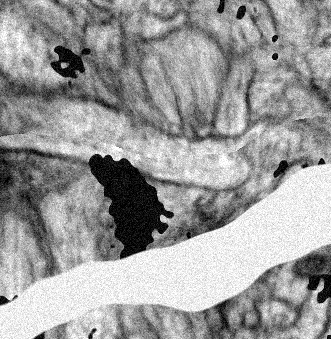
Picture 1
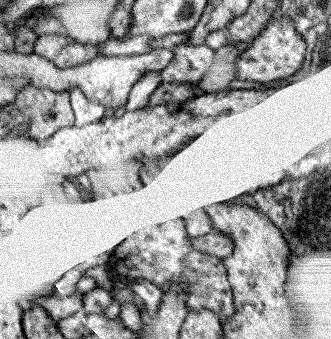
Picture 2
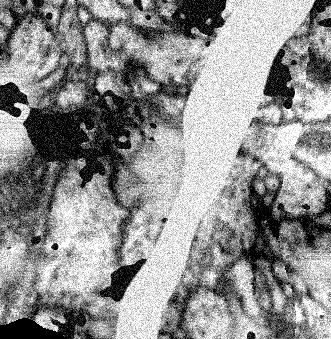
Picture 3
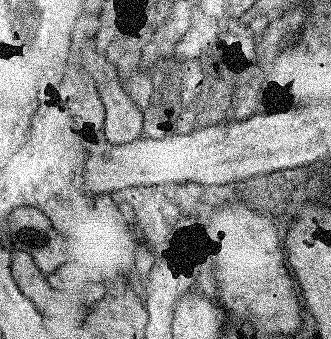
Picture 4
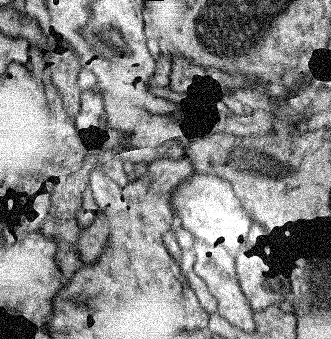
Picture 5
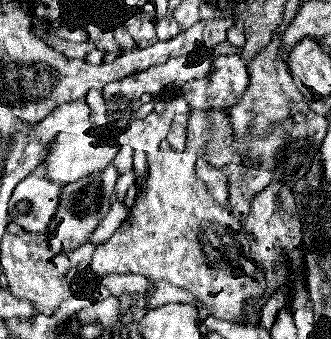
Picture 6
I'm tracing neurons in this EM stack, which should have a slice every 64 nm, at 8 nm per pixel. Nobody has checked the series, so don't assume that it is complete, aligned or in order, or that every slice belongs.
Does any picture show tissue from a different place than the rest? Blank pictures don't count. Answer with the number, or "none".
none

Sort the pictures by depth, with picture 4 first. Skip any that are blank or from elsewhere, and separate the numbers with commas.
4, 1, 2, 3, 5, 6

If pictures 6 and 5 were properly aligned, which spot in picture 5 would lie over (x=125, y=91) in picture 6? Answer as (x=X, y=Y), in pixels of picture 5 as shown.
(x=152, y=164)

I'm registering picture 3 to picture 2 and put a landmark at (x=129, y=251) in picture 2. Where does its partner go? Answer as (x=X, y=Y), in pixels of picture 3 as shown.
(x=245, y=209)

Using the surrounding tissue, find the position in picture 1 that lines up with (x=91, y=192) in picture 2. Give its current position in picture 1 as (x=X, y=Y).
(x=201, y=204)

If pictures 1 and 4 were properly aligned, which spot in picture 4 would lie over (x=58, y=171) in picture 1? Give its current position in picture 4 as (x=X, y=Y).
(x=258, y=192)

